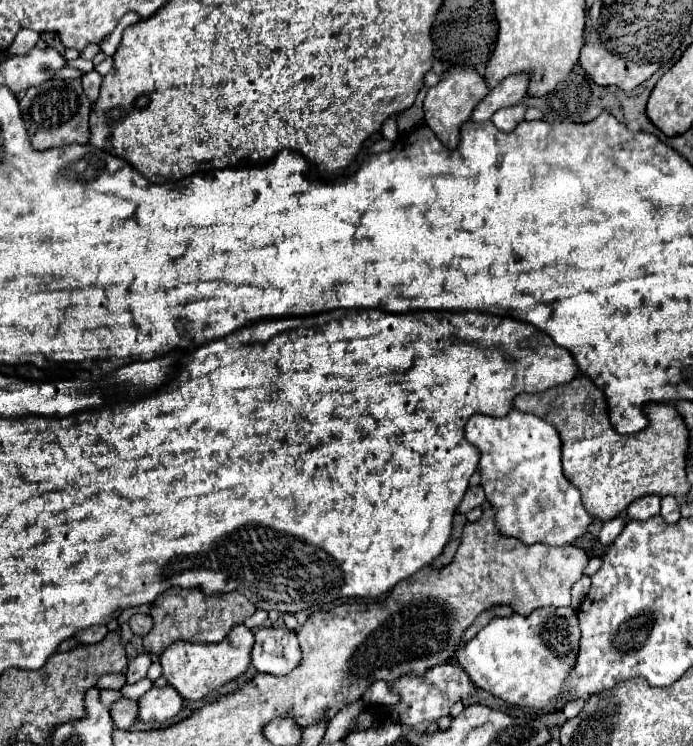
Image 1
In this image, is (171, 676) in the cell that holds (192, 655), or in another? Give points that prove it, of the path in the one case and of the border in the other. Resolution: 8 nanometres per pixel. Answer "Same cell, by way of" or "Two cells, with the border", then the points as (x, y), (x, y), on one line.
Same cell, by way of (189, 668)

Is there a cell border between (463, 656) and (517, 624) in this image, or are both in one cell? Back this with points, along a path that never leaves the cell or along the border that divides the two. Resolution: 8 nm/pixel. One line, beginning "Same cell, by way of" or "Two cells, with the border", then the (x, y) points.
Same cell, by way of (481, 657), (499, 631)

